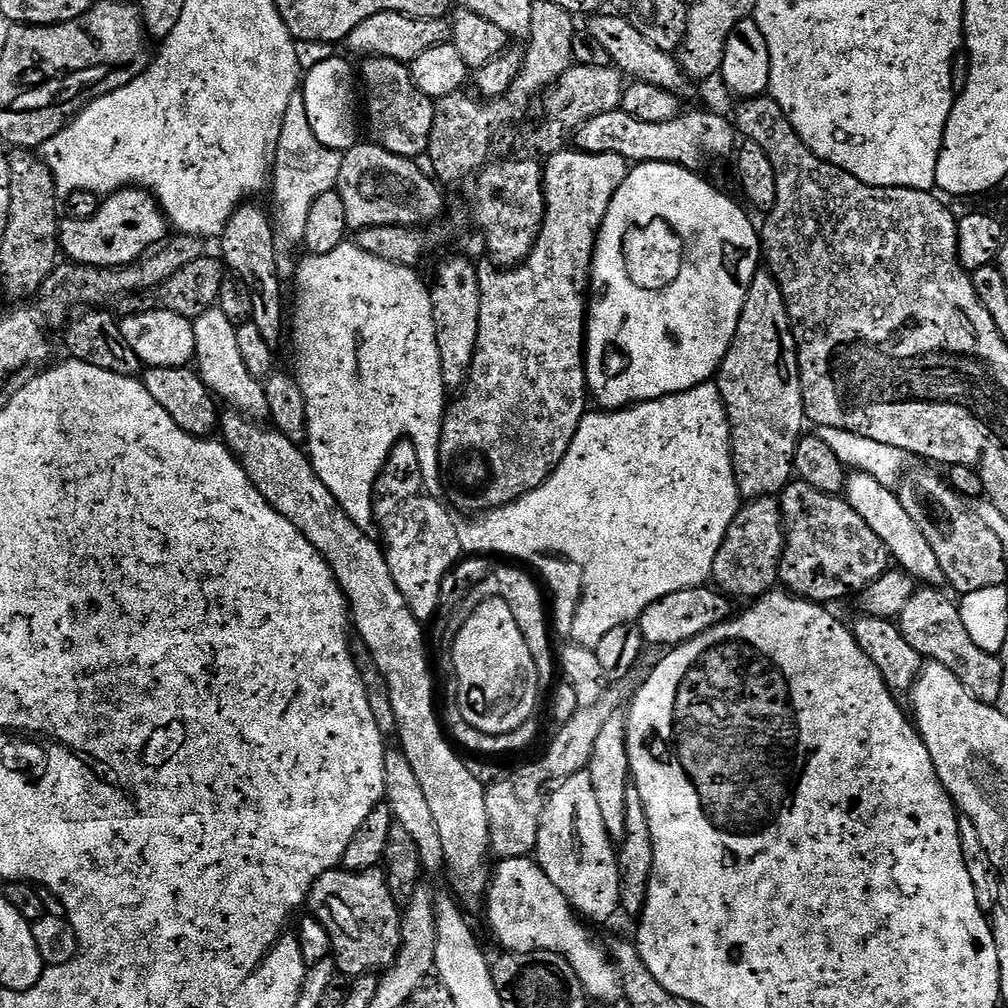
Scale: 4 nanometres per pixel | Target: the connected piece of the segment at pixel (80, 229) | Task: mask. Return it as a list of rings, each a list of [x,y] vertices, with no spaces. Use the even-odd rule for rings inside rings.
[[[129,186],[111,193],[101,203],[98,214],[85,220],[61,219],[60,251],[73,264],[93,264],[95,268],[118,268],[122,264],[135,264],[149,250],[163,245],[170,232],[170,224],[166,219],[157,199],[151,192]]]

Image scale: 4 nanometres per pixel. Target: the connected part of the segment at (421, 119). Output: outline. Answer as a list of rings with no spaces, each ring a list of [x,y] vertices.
[[[370,56],[358,68],[362,81],[362,92],[368,95],[368,116],[366,112],[366,132],[380,147],[390,150],[390,154],[420,158],[427,153],[430,136],[434,130],[436,106],[418,86],[412,77],[412,69],[401,60],[385,56]]]

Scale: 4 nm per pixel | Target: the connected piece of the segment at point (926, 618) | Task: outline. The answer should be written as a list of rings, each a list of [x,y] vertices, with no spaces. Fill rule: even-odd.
[[[936,586],[917,587],[914,598],[910,598],[910,602],[906,602],[906,608],[902,610],[902,614],[898,618],[902,634],[906,638],[906,642],[910,642],[910,646],[914,646],[914,650],[918,650],[918,654],[925,661],[946,666],[958,678],[958,682],[962,682],[962,686],[966,686],[966,690],[970,690],[970,694],[974,694],[974,698],[978,698],[983,704],[995,706],[998,696],[1002,694],[1002,662],[999,655],[981,650],[972,641],[970,633],[966,631],[966,626],[962,622],[959,603],[951,595],[943,596],[940,591],[941,589]]]

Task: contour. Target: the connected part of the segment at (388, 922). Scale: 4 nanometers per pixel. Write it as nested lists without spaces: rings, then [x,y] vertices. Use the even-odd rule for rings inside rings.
[[[340,866],[333,868],[331,872],[316,879],[308,892],[306,908],[311,916],[322,922],[322,926],[326,926],[326,934],[330,934],[336,971],[341,977],[355,978],[365,974],[380,974],[396,961],[396,955],[400,953],[402,908],[394,902],[390,894],[388,877],[380,868],[371,868],[365,872],[345,872]]]

